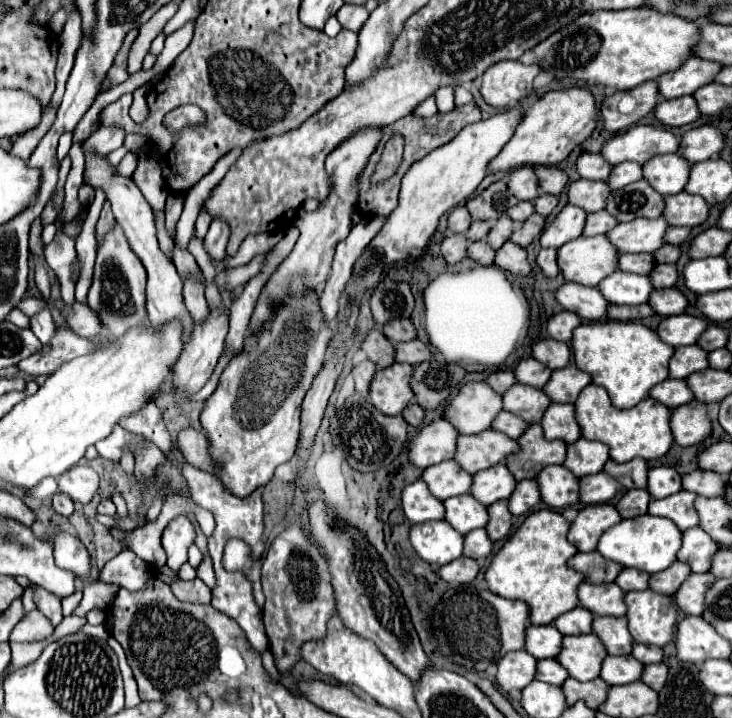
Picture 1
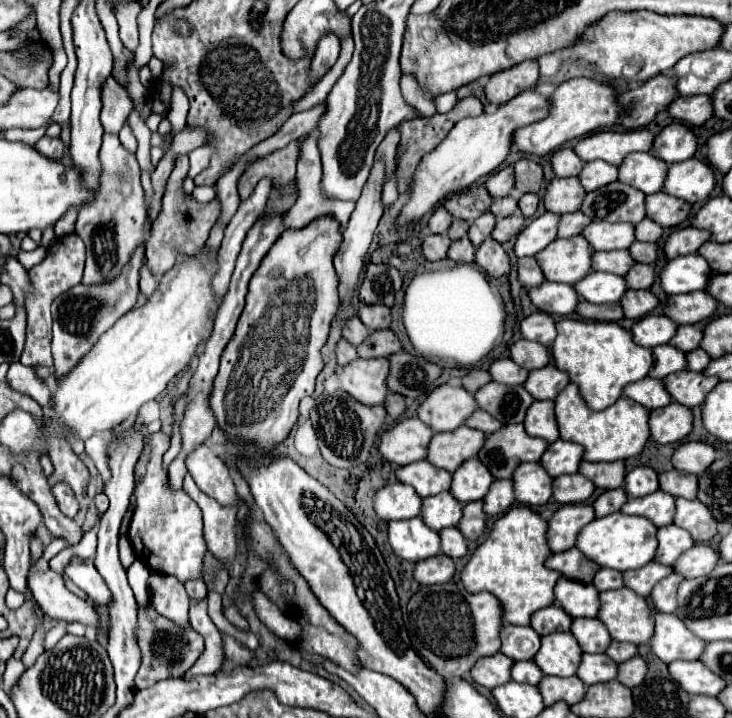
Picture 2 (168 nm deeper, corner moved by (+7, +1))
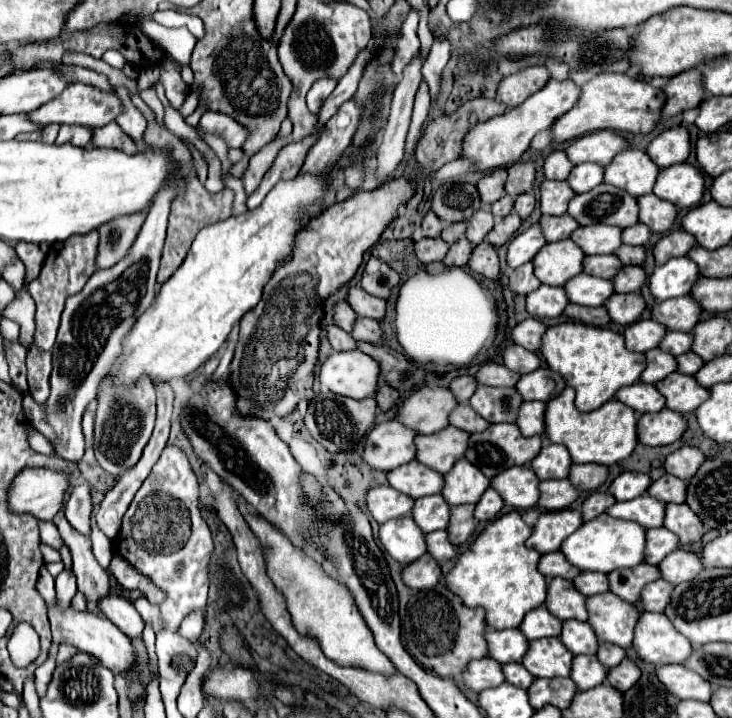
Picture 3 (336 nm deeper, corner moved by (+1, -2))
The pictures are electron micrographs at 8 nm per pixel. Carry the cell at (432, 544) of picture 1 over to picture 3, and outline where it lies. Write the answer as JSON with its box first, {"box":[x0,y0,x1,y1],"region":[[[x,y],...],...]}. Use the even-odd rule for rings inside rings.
{"box":[379,517,425,565],"region":[[[399,517],[383,523],[379,527],[379,541],[401,565],[411,563],[425,553],[423,531],[411,521],[411,517]]]}

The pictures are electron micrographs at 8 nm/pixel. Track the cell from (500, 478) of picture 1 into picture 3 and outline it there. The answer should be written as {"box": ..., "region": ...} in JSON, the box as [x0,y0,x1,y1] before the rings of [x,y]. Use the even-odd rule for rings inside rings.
{"box":[443,459,489,507],"region":[[[459,459],[449,473],[443,475],[443,499],[453,507],[461,503],[475,503],[479,501],[479,495],[489,487],[489,479],[475,469],[467,459]]]}

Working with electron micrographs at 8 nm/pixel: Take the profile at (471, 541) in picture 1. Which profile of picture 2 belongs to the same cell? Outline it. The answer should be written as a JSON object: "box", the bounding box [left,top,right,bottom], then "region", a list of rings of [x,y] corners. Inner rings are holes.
{"box":[439,528,467,558],"region":[[[457,528],[441,530],[439,534],[441,534],[441,548],[447,556],[461,558],[467,554],[467,540],[463,538],[463,534]]]}

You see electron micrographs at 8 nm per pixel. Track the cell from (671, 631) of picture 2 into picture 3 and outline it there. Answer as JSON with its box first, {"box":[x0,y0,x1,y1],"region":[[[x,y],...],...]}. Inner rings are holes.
{"box":[633,613,691,665],"region":[[[641,613],[635,625],[633,649],[647,663],[667,665],[685,661],[691,653],[691,643],[663,613]]]}

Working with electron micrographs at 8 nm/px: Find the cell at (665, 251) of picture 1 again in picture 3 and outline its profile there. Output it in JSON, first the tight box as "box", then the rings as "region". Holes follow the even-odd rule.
{"box":[615,245,645,265],"region":[[[621,245],[615,255],[623,265],[643,265],[645,261],[645,249],[643,247],[633,247],[633,245]]]}

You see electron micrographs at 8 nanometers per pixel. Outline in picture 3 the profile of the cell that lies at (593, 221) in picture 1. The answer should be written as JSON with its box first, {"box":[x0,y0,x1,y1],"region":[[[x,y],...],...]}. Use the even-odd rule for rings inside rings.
{"box":[539,215,575,241],"region":[[[543,215],[539,219],[539,227],[543,229],[543,237],[545,241],[559,241],[559,239],[567,239],[573,231],[575,231],[575,221],[571,221],[571,217],[567,215],[559,215],[559,217],[551,217],[551,215]]]}

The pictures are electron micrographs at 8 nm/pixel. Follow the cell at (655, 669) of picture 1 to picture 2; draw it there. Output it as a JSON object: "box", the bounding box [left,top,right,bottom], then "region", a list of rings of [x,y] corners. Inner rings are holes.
{"box":[617,656,647,688],"region":[[[637,656],[637,658],[631,658],[629,662],[623,662],[619,664],[619,674],[617,674],[617,680],[629,688],[635,688],[639,686],[647,676],[647,662]]]}

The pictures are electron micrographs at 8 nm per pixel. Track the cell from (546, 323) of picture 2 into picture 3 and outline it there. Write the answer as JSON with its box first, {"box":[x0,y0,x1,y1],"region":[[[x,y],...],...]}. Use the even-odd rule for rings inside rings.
{"box":[511,317,547,351],"region":[[[529,317],[529,319],[517,323],[517,325],[511,329],[511,339],[513,339],[517,345],[529,349],[529,351],[537,351],[539,345],[541,345],[541,337],[543,337],[545,329],[547,329],[547,327],[545,327],[541,321]]]}

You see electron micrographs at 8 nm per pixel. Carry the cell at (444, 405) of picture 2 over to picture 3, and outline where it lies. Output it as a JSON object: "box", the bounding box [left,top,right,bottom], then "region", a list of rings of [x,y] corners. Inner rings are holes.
{"box":[397,385,457,433],"region":[[[423,385],[411,393],[397,409],[397,419],[417,433],[435,433],[449,425],[447,417],[457,401],[449,389]]]}

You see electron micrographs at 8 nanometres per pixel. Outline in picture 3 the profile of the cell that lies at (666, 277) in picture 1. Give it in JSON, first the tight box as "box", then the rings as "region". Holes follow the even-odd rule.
{"box":[611,267,647,293],"region":[[[623,267],[611,279],[611,283],[613,283],[615,293],[633,293],[633,291],[641,289],[645,279],[647,279],[647,275],[641,267]]]}

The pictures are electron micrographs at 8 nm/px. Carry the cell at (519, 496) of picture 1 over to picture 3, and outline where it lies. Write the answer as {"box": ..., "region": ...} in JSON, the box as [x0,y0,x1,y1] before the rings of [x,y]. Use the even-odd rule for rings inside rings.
{"box":[473,487,503,523],"region":[[[489,487],[489,489],[481,495],[481,499],[477,501],[475,511],[473,511],[473,517],[475,517],[477,521],[481,521],[481,523],[491,521],[491,519],[497,517],[497,513],[501,511],[501,507],[503,507],[503,499]]]}

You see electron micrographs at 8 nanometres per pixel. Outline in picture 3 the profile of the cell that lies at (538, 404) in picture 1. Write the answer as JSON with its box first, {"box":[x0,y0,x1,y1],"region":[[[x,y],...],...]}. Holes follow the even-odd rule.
{"box":[469,387,523,423],"region":[[[485,387],[479,389],[469,399],[469,405],[489,423],[515,423],[523,399],[515,387]]]}

